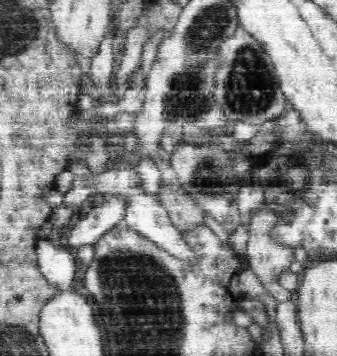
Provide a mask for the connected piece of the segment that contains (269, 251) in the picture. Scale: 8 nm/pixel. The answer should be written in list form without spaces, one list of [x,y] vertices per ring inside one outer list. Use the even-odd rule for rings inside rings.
[[[257,212],[252,214],[250,226],[248,228],[247,250],[245,251],[248,259],[248,268],[251,273],[259,279],[259,283],[269,291],[269,297],[277,302],[287,301],[291,299],[290,291],[280,284],[283,273],[290,271],[291,263],[295,260],[294,252],[289,248],[279,247],[275,244],[275,240],[271,240],[271,236],[267,236],[267,229],[271,223],[275,221],[275,212]]]

